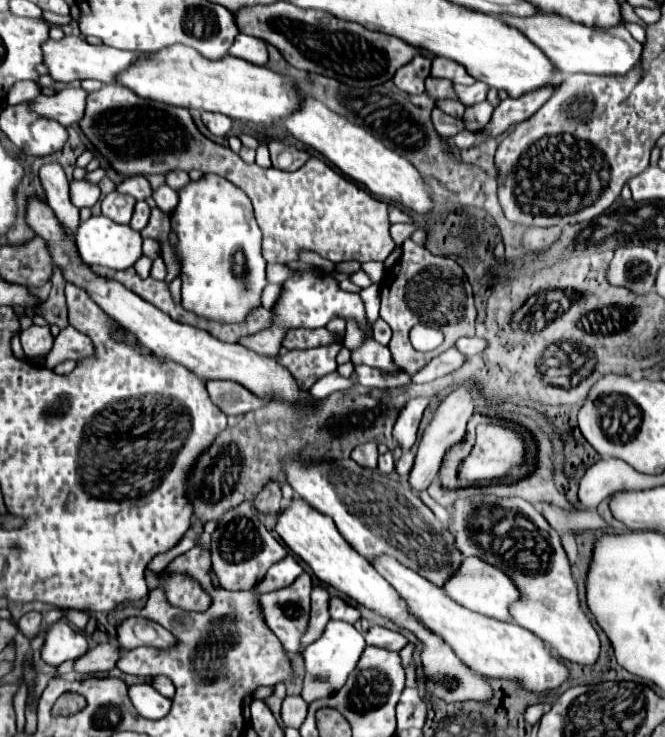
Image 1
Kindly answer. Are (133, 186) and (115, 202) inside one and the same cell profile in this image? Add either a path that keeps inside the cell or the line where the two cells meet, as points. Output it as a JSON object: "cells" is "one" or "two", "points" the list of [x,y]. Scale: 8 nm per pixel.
{"cells":"two","points":[[115,190],[118,193],[123,193],[132,196],[134,197],[134,199],[137,199],[137,201]]}

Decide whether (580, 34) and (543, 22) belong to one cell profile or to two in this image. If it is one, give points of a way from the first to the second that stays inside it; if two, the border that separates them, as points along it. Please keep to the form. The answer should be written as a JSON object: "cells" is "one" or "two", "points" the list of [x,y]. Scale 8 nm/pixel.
{"cells":"one","points":[[561,29]]}

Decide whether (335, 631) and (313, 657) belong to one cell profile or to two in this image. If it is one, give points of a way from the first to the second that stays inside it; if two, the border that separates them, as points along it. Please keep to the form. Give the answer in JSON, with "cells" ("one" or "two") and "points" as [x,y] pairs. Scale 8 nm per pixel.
{"cells":"one","points":[[321,655]]}

